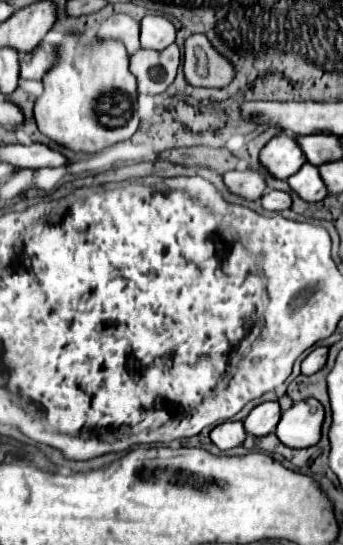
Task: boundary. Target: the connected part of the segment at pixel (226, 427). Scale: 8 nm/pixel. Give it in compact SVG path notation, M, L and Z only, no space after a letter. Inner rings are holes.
M225 421L225 423L217 425L217 427L211 431L211 441L213 441L221 451L239 447L239 445L245 441L243 423L241 423L241 421L237 421L237 423L235 423L235 421Z

